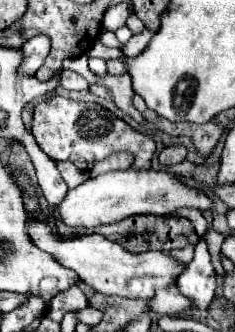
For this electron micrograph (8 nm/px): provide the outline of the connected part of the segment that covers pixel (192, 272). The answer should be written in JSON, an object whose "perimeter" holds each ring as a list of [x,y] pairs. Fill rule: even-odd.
{"perimeter":[[[205,239],[197,243],[195,257],[187,265],[187,269],[179,275],[177,287],[183,291],[185,297],[191,297],[197,303],[199,311],[205,311],[205,307],[213,301],[217,289],[217,271],[211,263]]]}

